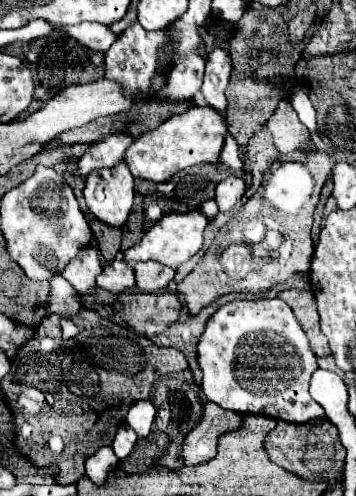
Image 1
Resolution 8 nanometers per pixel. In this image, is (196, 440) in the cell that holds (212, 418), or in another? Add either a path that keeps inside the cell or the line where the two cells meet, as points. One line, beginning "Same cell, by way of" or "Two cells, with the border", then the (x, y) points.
Same cell, by way of (204, 428)

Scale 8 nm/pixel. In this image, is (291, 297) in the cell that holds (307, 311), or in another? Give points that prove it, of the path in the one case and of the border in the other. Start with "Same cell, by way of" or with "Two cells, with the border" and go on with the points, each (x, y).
Same cell, by way of (308, 308)

